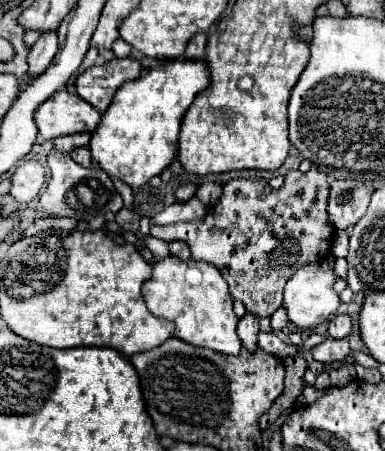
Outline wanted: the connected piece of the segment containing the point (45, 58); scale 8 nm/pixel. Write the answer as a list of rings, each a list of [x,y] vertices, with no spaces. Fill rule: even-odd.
[[[45,32],[39,36],[39,40],[31,46],[27,54],[29,64],[29,76],[39,76],[45,72],[45,68],[51,64],[53,56],[57,54],[57,32]]]

